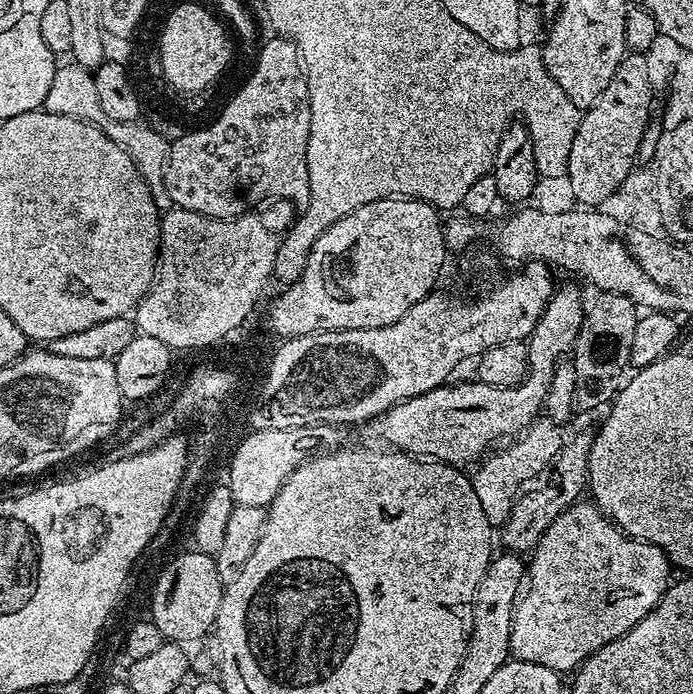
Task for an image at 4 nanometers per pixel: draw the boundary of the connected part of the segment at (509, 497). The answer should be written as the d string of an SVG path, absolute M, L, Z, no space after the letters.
M547 418L541 419L539 424L540 436L526 434L515 442L509 443L507 445L509 448L505 452L500 452L497 456L491 455L480 466L482 468L476 476L471 477L474 490L478 494L478 503L482 505L482 511L486 514L488 521L492 523L493 529L500 530L504 526L507 519L510 518L511 508L516 504L517 497L527 489L524 487L535 476L542 475L547 468L549 471L555 465L556 457L561 452L561 429Z

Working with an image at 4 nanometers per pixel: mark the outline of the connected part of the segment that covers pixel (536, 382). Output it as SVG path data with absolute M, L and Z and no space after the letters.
M572 284L562 289L559 287L527 341L528 374L521 386L513 390L501 390L472 382L435 388L424 396L403 400L385 412L379 421L381 438L389 440L392 443L389 445L421 462L464 466L460 464L483 461L489 455L488 447L491 444L527 433L531 429L528 427L531 426L532 419L534 424L541 415L556 368L567 357L564 355L576 348L580 331L585 325L585 317L586 303L580 297L579 290Z

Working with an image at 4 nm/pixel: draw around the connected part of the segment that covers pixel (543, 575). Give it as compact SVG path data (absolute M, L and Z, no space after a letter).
M577 502L569 505L567 509L557 518L556 521L546 530L541 540L531 553L532 558L526 568L526 584L522 595L517 599L516 607L512 616L512 630L510 632L510 646L512 647L511 655L515 657L519 663L538 668L546 668L549 672L558 672L561 674L575 673L585 660L596 652L602 652L605 648L613 645L616 641L628 635L628 632L634 630L636 626L647 618L652 612L656 611L656 607L660 601L664 599L664 593L670 587L673 565L670 563L668 556L661 551L660 548L653 544L646 544L643 540L633 540L632 537L624 535L599 508L595 503Z

